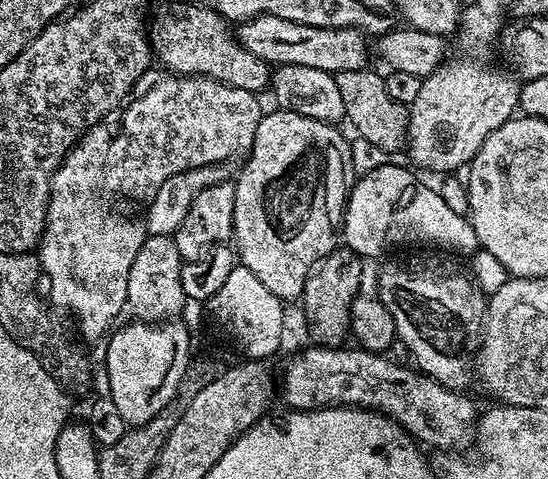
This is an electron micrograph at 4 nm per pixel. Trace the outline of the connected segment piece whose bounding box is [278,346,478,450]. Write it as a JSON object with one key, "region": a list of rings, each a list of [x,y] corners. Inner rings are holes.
{"region":[[[308,346],[305,352],[292,356],[284,368],[284,377],[279,377],[278,392],[284,395],[287,407],[292,410],[310,412],[317,408],[362,408],[370,412],[378,412],[394,423],[400,424],[421,445],[429,444],[440,450],[464,450],[474,440],[478,411],[472,400],[463,391],[447,388],[439,384],[432,376],[417,371],[415,367],[403,368],[387,355],[379,352],[368,352],[359,346]]]}

